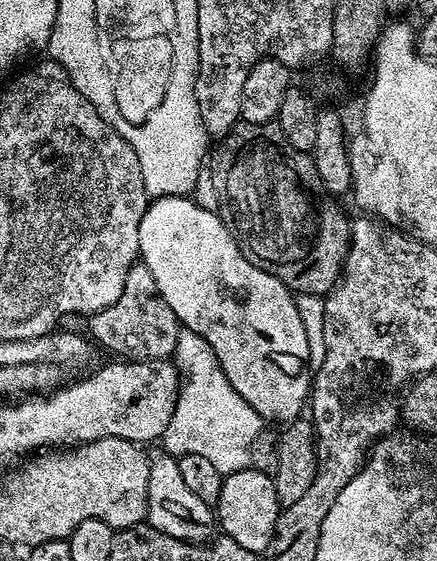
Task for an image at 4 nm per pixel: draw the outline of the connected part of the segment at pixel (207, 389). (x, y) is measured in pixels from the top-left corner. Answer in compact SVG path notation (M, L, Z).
M181 328L174 357L183 379L174 414L171 415L166 431L160 438L163 450L177 459L182 455L204 456L224 476L249 468L250 447L261 431L262 418L234 391L234 387L230 386L230 381L226 379L221 364L218 363L217 355L206 343L206 339L202 339L196 332Z

